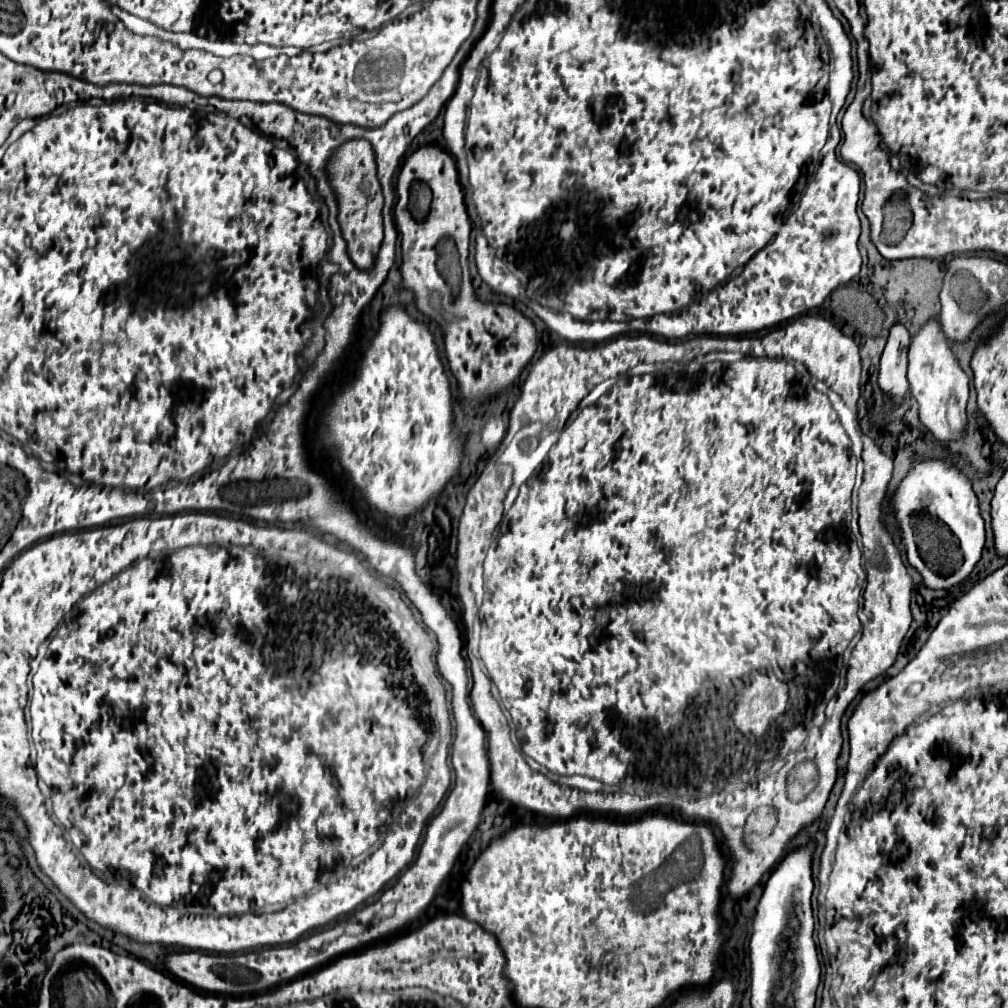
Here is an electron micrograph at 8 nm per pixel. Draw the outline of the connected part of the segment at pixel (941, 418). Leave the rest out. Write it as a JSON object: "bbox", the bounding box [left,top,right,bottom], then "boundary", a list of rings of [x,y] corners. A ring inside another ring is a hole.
{"bbox":[909,321,969,441],"boundary":[[[929,321],[911,339],[909,347],[909,373],[911,395],[919,403],[919,419],[939,441],[957,441],[967,429],[967,399],[969,399],[969,377],[959,367],[955,353],[949,347],[947,337],[937,321]]]}

